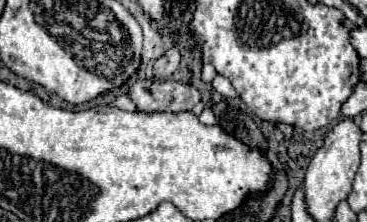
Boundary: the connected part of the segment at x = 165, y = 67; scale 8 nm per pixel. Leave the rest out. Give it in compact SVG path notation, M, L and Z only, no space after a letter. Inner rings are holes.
M175 45L175 47L167 49L165 55L155 61L155 79L163 81L163 79L171 77L173 71L177 71L179 61L181 61L181 51L179 51L179 47Z

